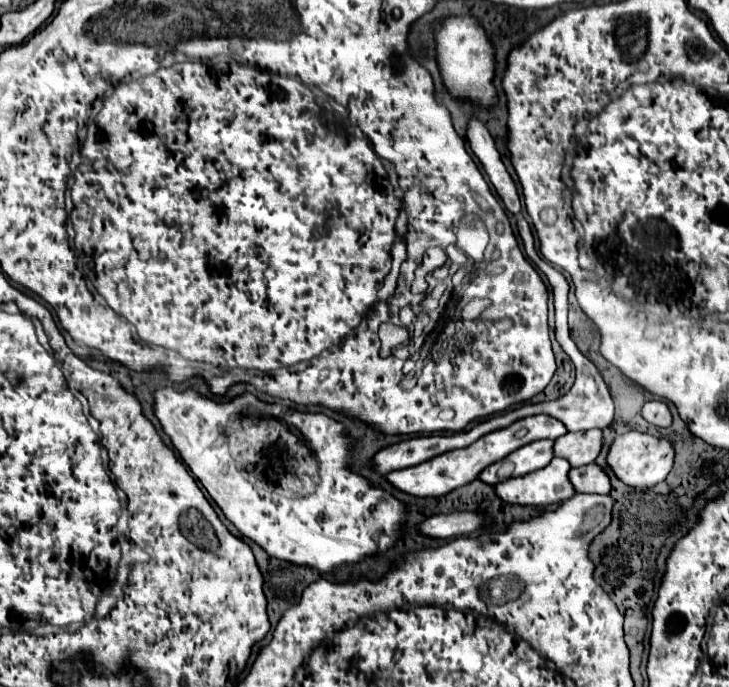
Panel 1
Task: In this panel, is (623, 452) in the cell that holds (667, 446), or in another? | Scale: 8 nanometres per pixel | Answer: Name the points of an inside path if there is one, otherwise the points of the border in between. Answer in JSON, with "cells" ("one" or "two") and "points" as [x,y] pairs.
{"cells":"one","points":[[635,461]]}

